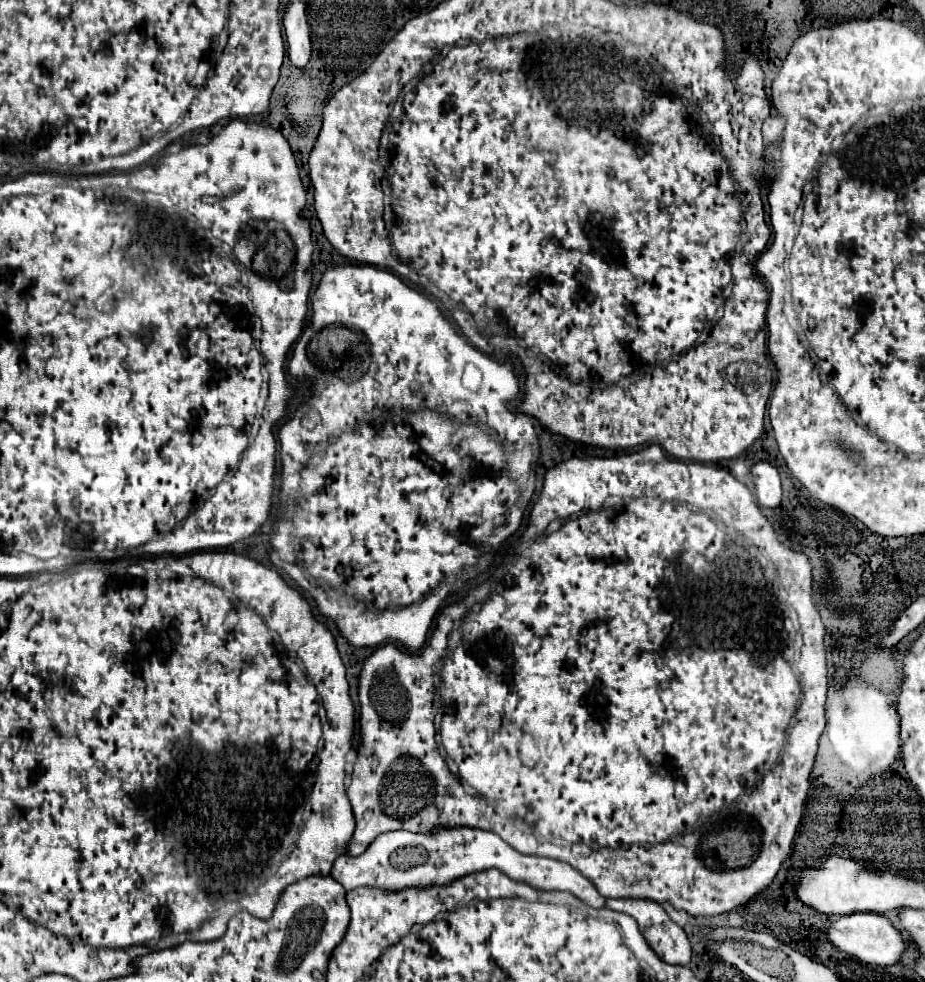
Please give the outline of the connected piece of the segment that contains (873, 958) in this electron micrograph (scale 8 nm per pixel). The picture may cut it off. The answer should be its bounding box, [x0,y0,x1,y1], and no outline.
[825,913,907,965]

